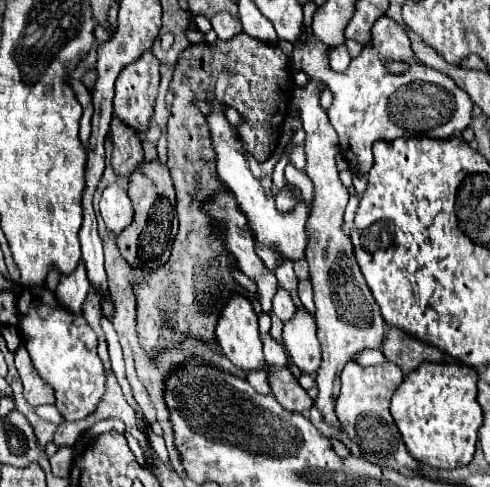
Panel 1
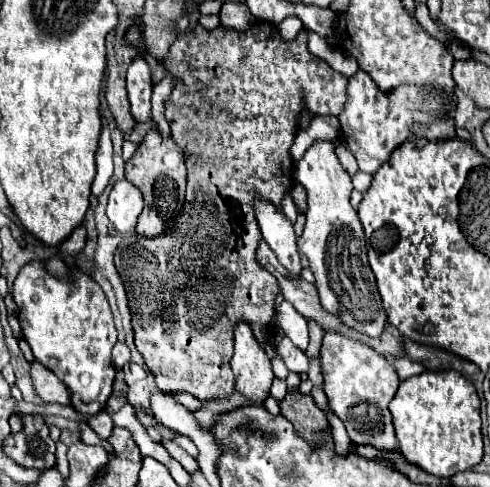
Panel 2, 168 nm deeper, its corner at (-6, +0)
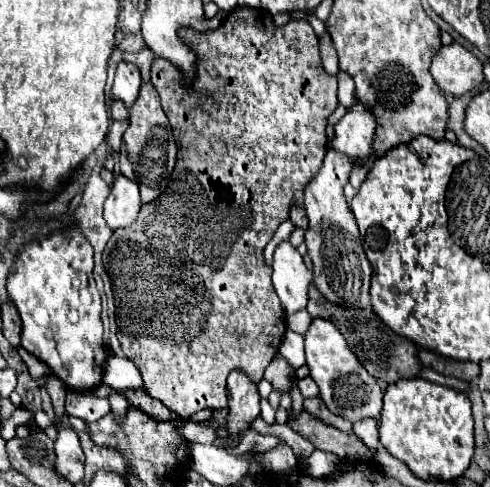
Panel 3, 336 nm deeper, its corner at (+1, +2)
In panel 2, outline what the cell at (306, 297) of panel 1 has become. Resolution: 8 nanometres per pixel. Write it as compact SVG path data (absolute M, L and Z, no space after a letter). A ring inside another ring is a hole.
M325 332L319 356L329 408L343 420L349 438L355 444L369 444L379 452L397 452L399 446L393 430L389 402L399 388L399 376L391 362L367 344L347 338L339 332Z

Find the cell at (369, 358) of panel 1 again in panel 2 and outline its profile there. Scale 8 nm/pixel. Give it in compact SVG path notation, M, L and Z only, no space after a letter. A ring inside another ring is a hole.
M401 356L401 358L395 358L395 370L399 372L399 378L401 378L401 380L405 380L405 378L411 378L413 374L423 372L425 368L423 368L421 364L415 364L415 362L407 360L405 356Z

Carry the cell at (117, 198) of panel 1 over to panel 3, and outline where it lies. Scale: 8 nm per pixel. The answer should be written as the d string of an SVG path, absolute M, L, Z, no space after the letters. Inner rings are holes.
M118 176L104 204L104 218L112 230L124 228L136 220L140 206L142 202L136 182L126 176Z

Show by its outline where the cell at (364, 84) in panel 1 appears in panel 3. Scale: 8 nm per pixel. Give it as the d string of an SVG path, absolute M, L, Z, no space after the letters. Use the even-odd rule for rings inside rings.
M354 102L352 110L344 114L344 118L334 126L334 138L330 148L342 154L348 154L354 160L368 162L372 160L372 134L374 134L374 118L368 114L360 102Z

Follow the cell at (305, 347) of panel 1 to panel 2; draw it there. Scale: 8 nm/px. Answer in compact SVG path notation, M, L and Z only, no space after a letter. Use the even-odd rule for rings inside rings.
M317 356L317 358L311 358L311 366L309 366L309 372L307 372L307 376L309 376L309 380L313 382L313 384L323 384L323 374L321 374L321 362L319 362L321 358Z

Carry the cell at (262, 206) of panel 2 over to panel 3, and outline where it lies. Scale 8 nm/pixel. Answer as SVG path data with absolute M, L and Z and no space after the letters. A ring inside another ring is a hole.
M290 242L278 244L274 250L272 268L272 286L282 300L286 314L294 314L300 308L306 308L312 272L304 266L300 252Z

